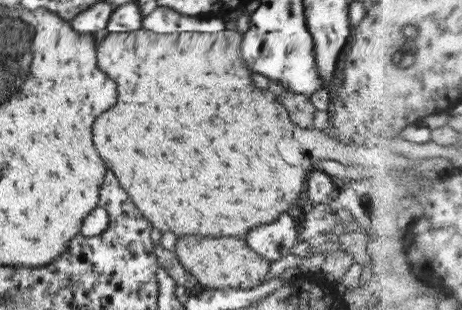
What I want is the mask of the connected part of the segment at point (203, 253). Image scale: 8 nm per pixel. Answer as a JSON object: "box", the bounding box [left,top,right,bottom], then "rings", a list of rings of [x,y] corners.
{"box":[174,238,270,289],"rings":[[[175,238],[174,255],[202,288],[252,289],[263,283],[270,261],[250,250],[242,238]]]}

